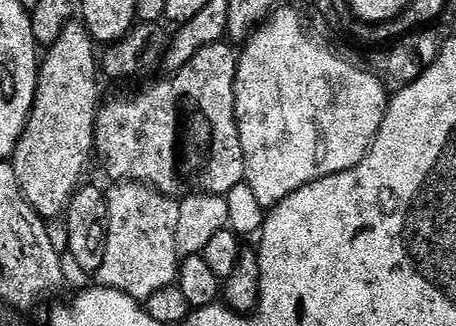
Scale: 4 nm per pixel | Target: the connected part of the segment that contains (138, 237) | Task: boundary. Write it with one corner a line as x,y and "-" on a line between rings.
115,183
107,193
107,246
105,263
97,274
100,286
116,289
135,301
146,302
153,291
176,284
179,275
180,253
177,249
176,230
179,201
148,186
138,183

